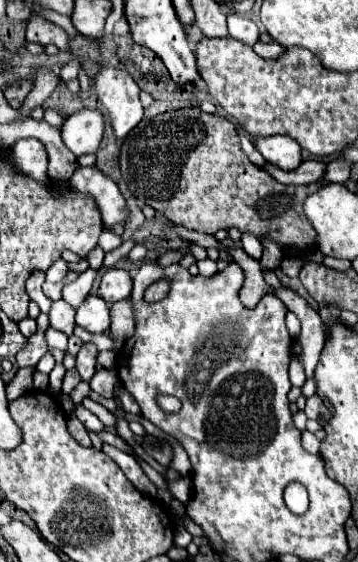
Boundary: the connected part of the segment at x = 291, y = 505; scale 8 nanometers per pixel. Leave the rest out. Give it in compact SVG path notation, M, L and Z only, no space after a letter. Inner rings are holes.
M297 482L290 483L286 487L284 501L289 510L296 515L304 514L309 507L307 490Z

